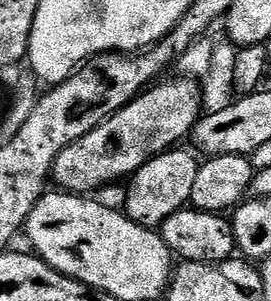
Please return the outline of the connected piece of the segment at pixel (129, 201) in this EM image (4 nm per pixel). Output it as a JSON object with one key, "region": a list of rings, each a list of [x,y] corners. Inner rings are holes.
{"region":[[[174,147],[158,157],[152,157],[141,170],[133,174],[125,193],[123,212],[126,217],[143,227],[156,230],[175,211],[186,208],[191,202],[191,191],[195,188],[195,175],[199,175],[199,157],[188,153],[185,147]]]}

